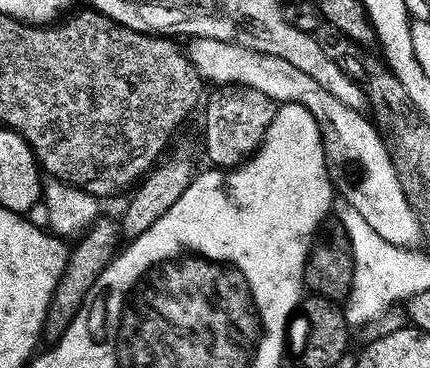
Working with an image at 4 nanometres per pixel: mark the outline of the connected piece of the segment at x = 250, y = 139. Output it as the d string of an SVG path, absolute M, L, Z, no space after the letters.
M219 85L213 92L204 101L206 157L211 166L228 170L249 161L262 146L268 127L274 124L276 102L264 95L264 91L243 85Z

